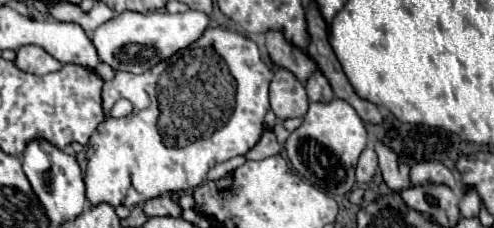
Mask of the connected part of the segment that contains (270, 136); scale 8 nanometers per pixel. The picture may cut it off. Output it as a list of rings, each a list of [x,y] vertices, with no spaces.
[[[266,128],[259,139],[259,143],[245,155],[245,159],[249,161],[261,161],[265,157],[271,157],[271,155],[277,155],[281,149],[275,134],[271,129]]]

